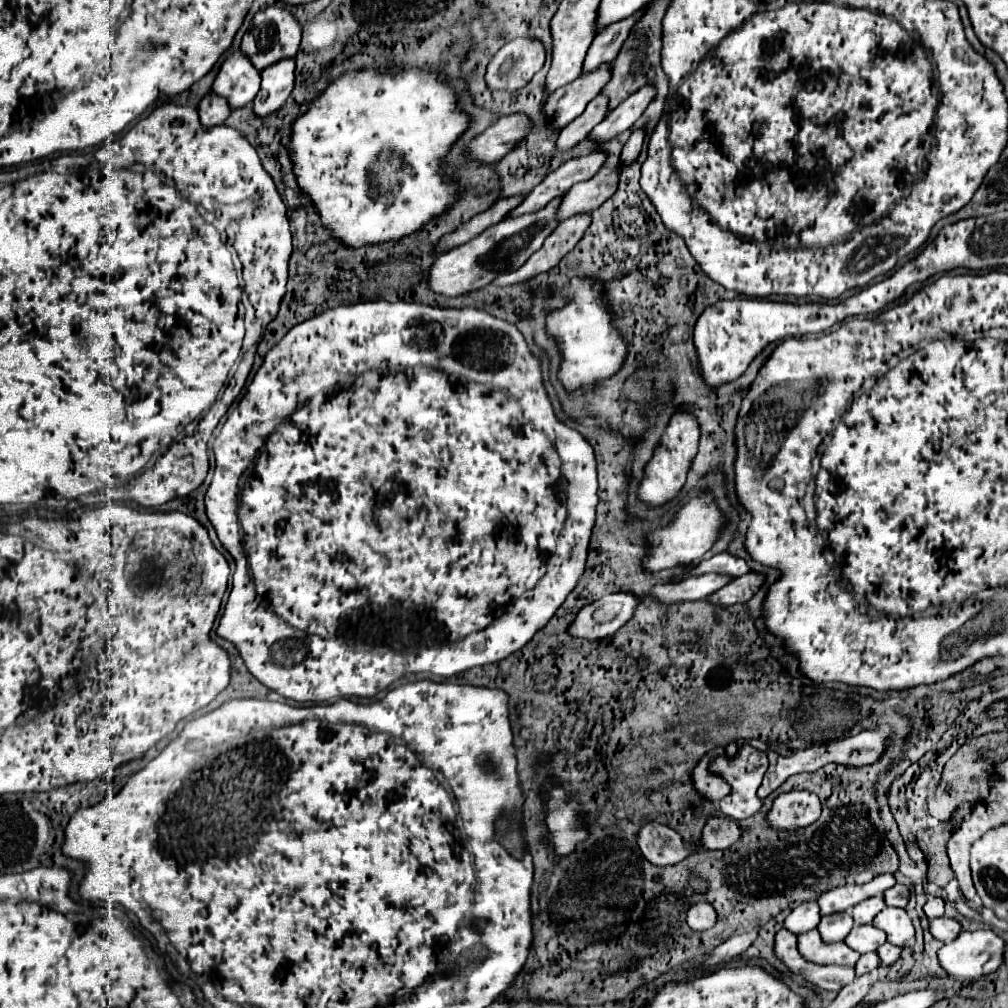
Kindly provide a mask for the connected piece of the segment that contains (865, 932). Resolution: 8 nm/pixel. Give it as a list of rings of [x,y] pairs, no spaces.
[[[853,926],[849,936],[845,938],[845,944],[853,948],[859,954],[867,954],[877,950],[881,944],[885,944],[885,932],[869,926]]]

